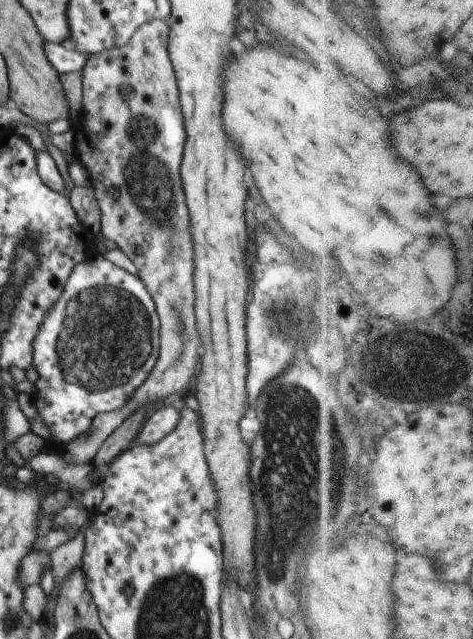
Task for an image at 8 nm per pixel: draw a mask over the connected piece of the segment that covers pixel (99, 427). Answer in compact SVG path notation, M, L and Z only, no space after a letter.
M168 21L145 22L137 28L127 45L89 56L81 71L82 99L79 103L82 106L83 121L85 121L82 129L88 136L92 157L95 159L95 167L89 167L88 171L99 205L97 214L101 222L101 237L115 241L115 229L117 229L121 235L123 231L125 235L129 235L127 241L121 239L117 243L131 243L131 237L135 235L143 237L149 243L149 247L155 247L161 243L161 249L147 249L147 253L141 251L139 259L135 259L135 261L143 261L143 269L139 263L137 275L149 290L160 319L160 352L157 363L145 383L137 388L123 408L115 412L97 414L90 433L79 436L61 448L59 456L68 464L92 462L107 436L113 433L137 408L143 404L154 405L175 391L183 390L195 375L197 363L201 359L201 351L199 351L201 343L197 337L197 325L195 325L195 313L193 313L193 301L195 301L193 241L189 235L189 211L185 205L183 183L179 177L179 165L181 165L187 134L175 70L168 52L169 34Z

